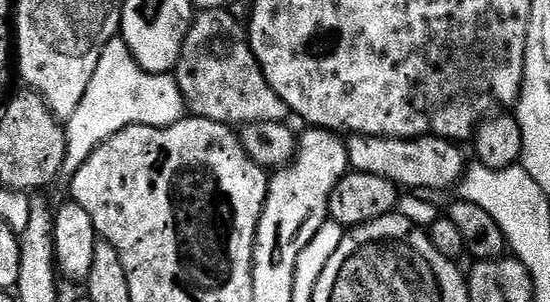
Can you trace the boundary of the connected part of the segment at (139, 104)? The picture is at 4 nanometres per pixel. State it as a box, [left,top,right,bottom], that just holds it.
[63,74,185,176]

